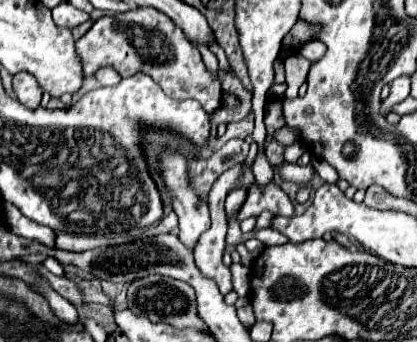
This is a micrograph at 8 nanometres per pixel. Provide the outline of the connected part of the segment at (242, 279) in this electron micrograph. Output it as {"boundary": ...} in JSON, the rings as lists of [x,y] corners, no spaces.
{"boundary":[[[233,263],[231,275],[233,275],[233,289],[239,293],[239,297],[247,297],[247,293],[249,293],[249,267],[245,267],[241,263]]]}

